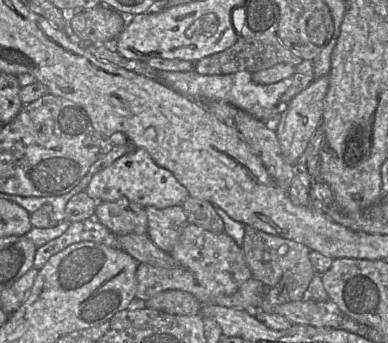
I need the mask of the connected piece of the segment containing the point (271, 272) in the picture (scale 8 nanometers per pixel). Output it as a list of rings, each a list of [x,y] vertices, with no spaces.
[[[246,225],[241,249],[252,277],[261,281],[266,287],[284,283],[289,301],[299,301],[308,297],[307,288],[316,271],[311,264],[310,250],[307,246]]]

